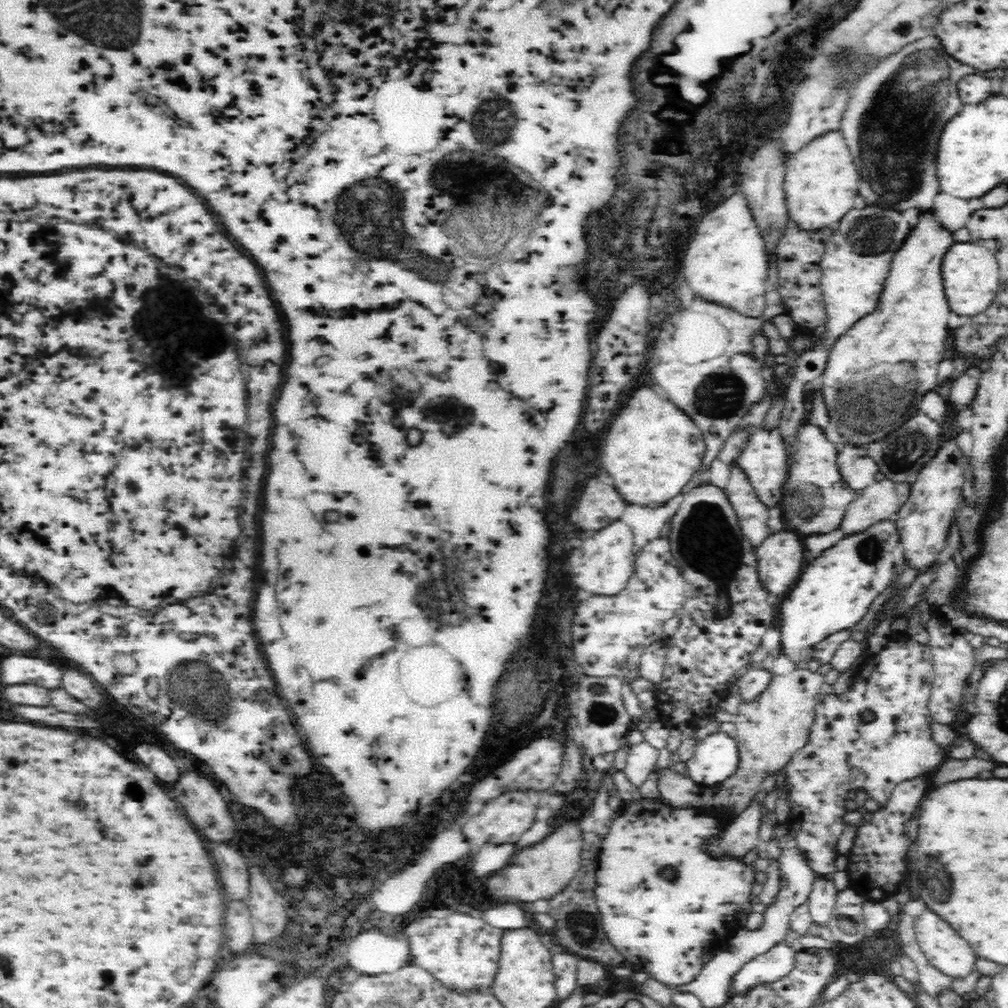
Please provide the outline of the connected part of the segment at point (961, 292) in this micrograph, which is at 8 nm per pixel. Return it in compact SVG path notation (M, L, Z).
M958 242L958 244L952 244L948 252L944 254L942 280L944 280L946 298L948 298L952 312L960 316L968 316L968 318L976 316L984 312L996 298L996 292L1000 286L998 262L988 248Z

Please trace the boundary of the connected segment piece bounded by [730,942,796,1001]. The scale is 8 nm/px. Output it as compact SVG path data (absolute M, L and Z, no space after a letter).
M786 942L774 946L767 954L754 958L752 962L748 962L748 964L744 964L744 966L740 968L733 976L730 994L733 993L737 1001L740 998L740 994L746 995L746 992L750 992L750 990L756 988L756 986L762 986L762 984L767 985L778 980L781 976L787 975L792 970L795 955L795 950L788 946Z

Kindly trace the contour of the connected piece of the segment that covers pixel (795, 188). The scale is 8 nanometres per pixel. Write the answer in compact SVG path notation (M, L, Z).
M839 130L826 132L824 136L815 138L792 156L792 159L786 164L783 190L789 221L803 232L823 231L822 228L826 228L830 224L836 226L844 215L857 206L860 201L858 174L856 174L848 146Z

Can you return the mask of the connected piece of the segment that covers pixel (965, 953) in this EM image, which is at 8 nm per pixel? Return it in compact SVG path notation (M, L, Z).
M932 910L915 919L918 944L932 966L952 978L963 978L975 970L976 956L966 940Z

